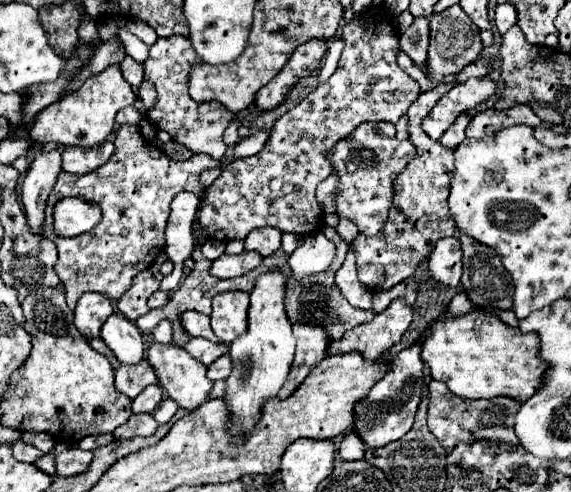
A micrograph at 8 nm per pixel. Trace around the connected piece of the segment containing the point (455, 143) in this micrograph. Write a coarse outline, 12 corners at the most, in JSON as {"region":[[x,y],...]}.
{"region":[[462,112],[444,132],[440,144],[456,150],[466,140],[466,126],[472,118]]}

